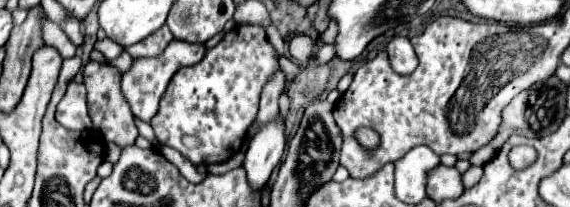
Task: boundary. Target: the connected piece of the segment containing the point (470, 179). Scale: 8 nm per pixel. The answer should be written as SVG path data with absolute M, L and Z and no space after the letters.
M472 165L472 167L470 167L470 169L468 169L464 175L462 175L464 187L466 187L466 189L470 189L472 185L476 185L476 183L480 181L482 173L484 173L484 171L482 171L482 167L474 167L474 165Z

